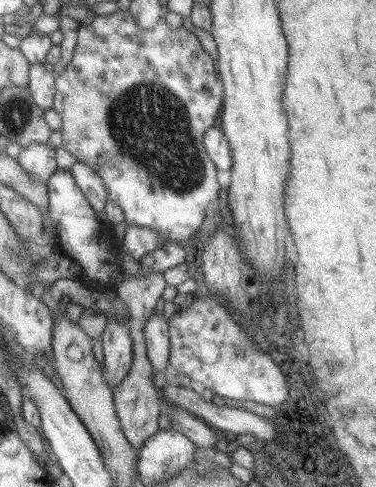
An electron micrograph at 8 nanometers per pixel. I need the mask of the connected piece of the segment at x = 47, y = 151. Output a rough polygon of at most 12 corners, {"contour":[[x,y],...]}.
{"contour":[[31,144],[16,159],[45,184],[59,169],[50,144]]}

